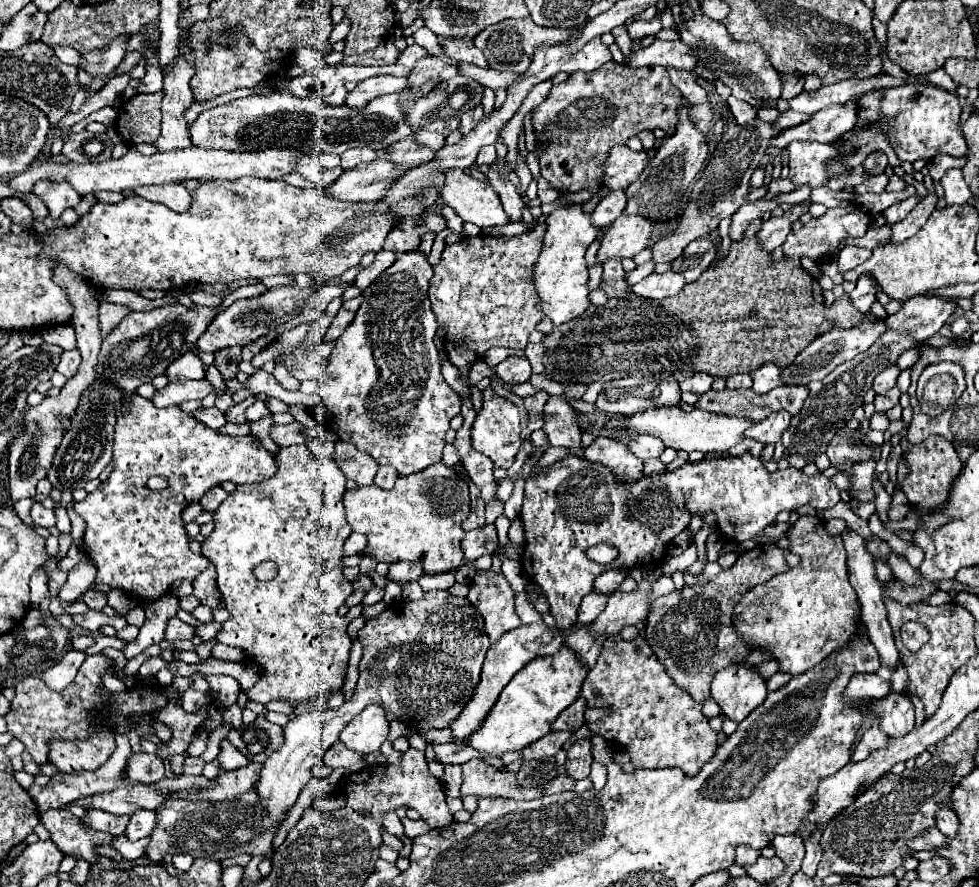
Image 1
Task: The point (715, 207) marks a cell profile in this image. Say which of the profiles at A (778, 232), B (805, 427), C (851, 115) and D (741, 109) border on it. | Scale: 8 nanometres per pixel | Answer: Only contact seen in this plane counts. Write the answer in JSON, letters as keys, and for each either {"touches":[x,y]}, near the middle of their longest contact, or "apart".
{"A":"apart","B":"apart","C":{"touches":[774,137]},"D":{"touches":[744,123]}}

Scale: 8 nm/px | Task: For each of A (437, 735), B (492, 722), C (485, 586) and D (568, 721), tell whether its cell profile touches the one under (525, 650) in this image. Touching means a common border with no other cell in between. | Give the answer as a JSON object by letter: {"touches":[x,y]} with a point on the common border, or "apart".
{"A":{"touches":[451,733]},"B":{"touches":[506,685]},"C":{"touches":[505,632]},"D":"apart"}

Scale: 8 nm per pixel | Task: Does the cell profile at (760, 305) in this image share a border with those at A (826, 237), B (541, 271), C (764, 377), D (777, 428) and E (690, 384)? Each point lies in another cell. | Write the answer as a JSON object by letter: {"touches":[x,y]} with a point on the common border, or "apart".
{"A":{"touches":[791,256]},"B":{"touches":[573,318]},"C":{"touches":[765,364]},"D":"apart","E":{"touches":[695,372]}}

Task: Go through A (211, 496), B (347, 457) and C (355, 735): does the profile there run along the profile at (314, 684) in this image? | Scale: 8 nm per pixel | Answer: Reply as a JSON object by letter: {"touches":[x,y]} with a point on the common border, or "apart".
{"A":{"touches":[220,503]},"B":{"touches":[340,469]},"C":"apart"}

